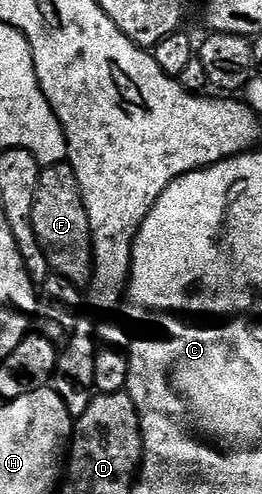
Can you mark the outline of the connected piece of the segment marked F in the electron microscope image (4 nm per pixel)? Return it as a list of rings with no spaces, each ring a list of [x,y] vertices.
[[[62,163],[42,168],[33,204],[33,230],[41,250],[47,255],[53,273],[85,287],[93,278],[93,232],[91,219],[72,165]]]

